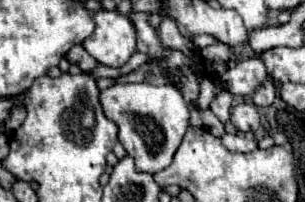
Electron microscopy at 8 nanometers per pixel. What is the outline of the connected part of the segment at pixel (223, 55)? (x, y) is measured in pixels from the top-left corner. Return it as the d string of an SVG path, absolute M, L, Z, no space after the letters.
M217 42L217 44L213 44L213 46L203 48L203 50L201 50L201 56L207 58L207 60L211 60L211 62L229 62L229 58L231 58L231 48L225 46L225 44L221 44L221 42Z

